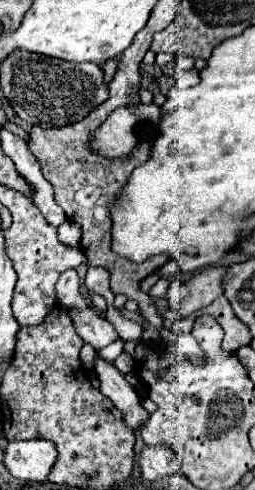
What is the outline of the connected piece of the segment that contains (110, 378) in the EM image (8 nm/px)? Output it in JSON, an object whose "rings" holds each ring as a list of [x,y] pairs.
{"rings":[[[97,358],[95,362],[95,374],[101,380],[101,392],[111,398],[111,402],[121,410],[123,422],[133,432],[141,430],[145,418],[149,418],[149,412],[141,406],[141,396],[135,392],[135,388],[113,364],[107,364],[101,358]]]}

